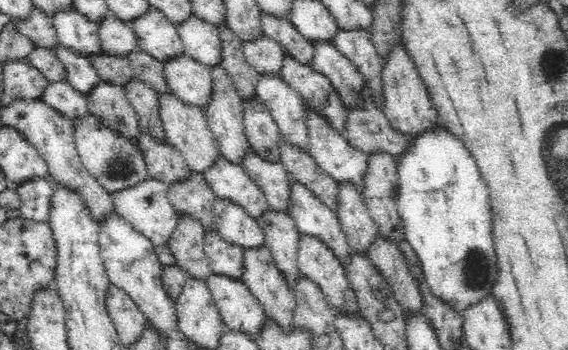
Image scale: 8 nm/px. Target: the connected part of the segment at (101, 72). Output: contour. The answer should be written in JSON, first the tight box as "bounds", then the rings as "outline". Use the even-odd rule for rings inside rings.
{"bounds":[89,52,135,88],"outline":[[[102,52],[100,55],[92,55],[89,61],[102,81],[119,87],[125,88],[126,83],[135,76],[127,57],[113,57]]]}

